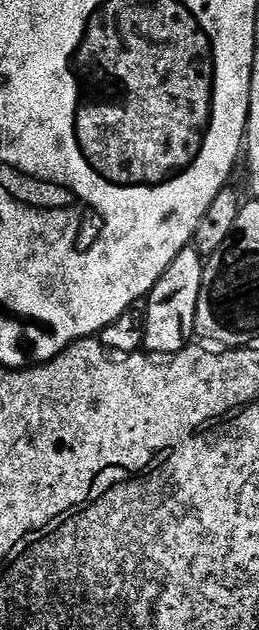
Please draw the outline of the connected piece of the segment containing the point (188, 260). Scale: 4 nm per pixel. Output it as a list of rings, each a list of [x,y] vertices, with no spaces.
[[[188,246],[172,258],[168,270],[156,282],[149,296],[145,297],[146,306],[146,342],[147,353],[158,358],[169,358],[182,352],[195,339],[196,310],[200,302],[200,290],[204,282],[204,258],[197,248]]]

